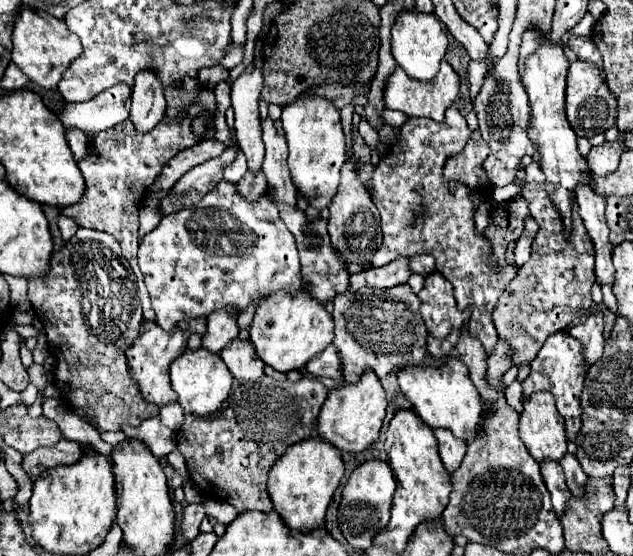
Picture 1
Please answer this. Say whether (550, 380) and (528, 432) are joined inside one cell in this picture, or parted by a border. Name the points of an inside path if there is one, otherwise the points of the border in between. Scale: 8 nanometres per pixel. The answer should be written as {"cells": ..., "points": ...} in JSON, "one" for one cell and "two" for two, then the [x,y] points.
{"cells":"two","points":[[523,403],[535,392],[550,392],[550,395],[554,396],[557,410],[565,418],[568,440]]}

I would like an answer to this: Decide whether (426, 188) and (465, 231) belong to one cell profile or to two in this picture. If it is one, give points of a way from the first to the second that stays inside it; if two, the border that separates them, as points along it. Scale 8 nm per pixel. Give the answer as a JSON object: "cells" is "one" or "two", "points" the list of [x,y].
{"cells":"one","points":[[464,218]]}

